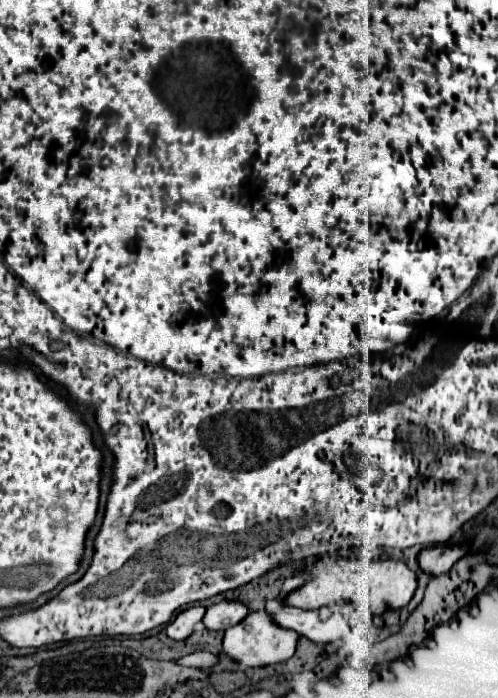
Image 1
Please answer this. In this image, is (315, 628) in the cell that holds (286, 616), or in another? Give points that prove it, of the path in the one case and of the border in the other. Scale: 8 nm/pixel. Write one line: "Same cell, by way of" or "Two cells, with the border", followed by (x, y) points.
Same cell, by way of (302, 629), (314, 632)

